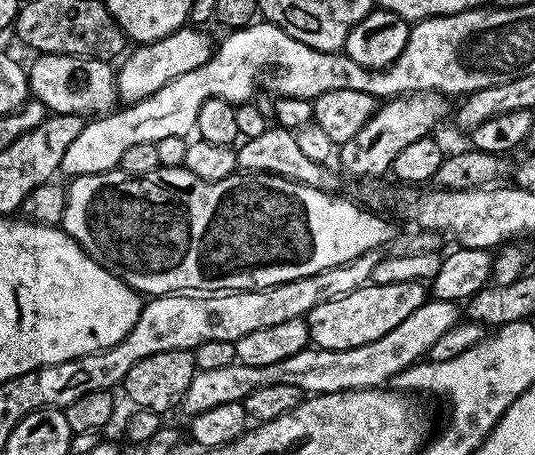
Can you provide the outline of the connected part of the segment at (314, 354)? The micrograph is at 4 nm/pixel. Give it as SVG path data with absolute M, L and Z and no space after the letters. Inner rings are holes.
M431 298L417 310L413 310L401 325L395 326L384 337L366 343L365 346L347 351L329 351L308 346L292 357L268 366L245 366L236 362L223 369L196 371L180 409L186 413L185 415L192 416L227 402L242 403L253 390L273 385L295 386L308 395L382 387L401 370L418 363L432 348L433 343L437 342L446 330L457 324L460 318L460 307L454 301Z

